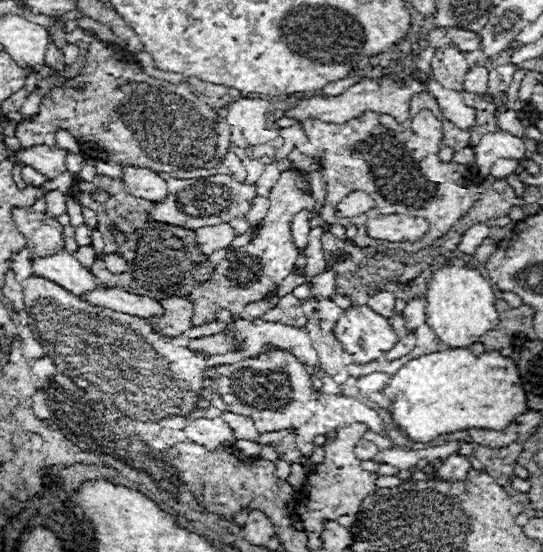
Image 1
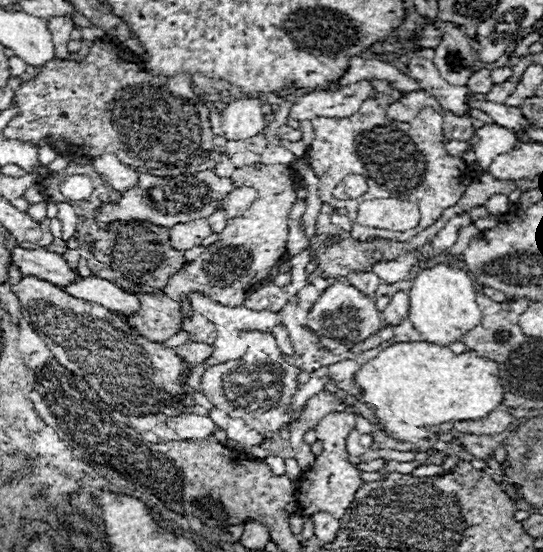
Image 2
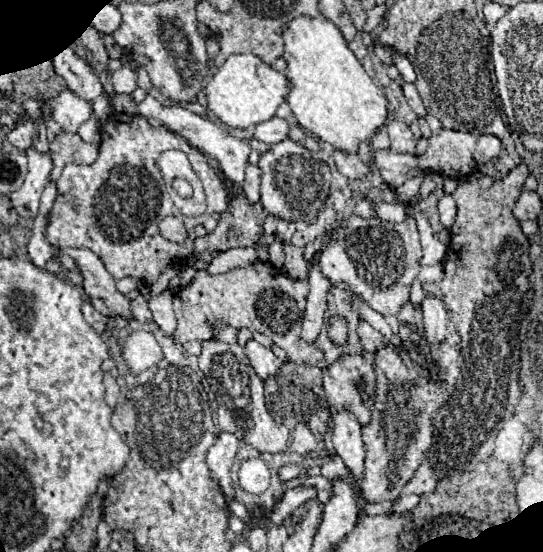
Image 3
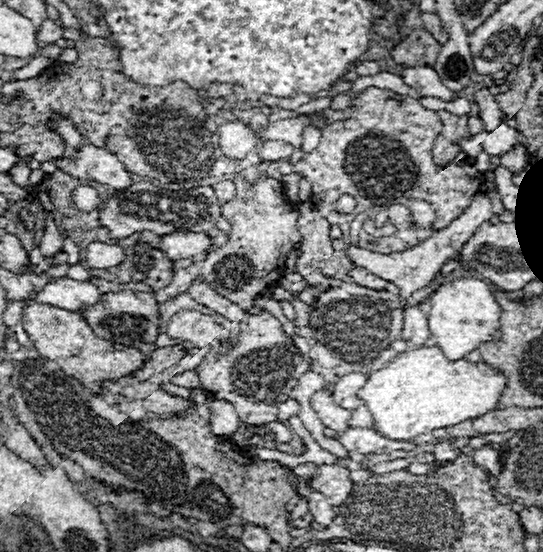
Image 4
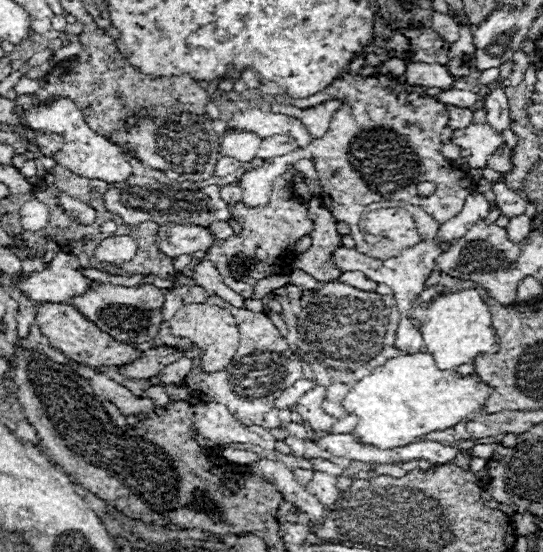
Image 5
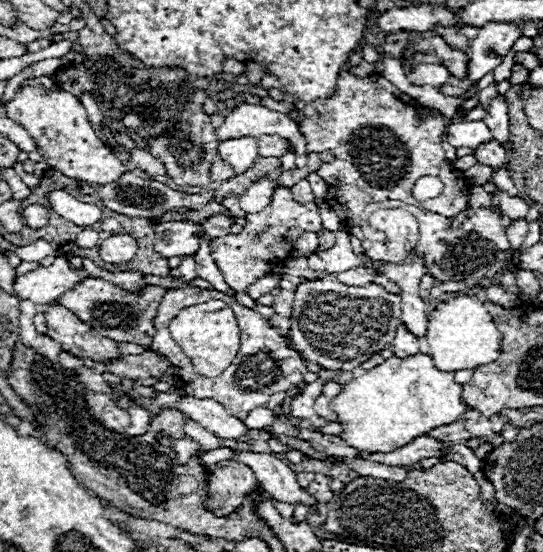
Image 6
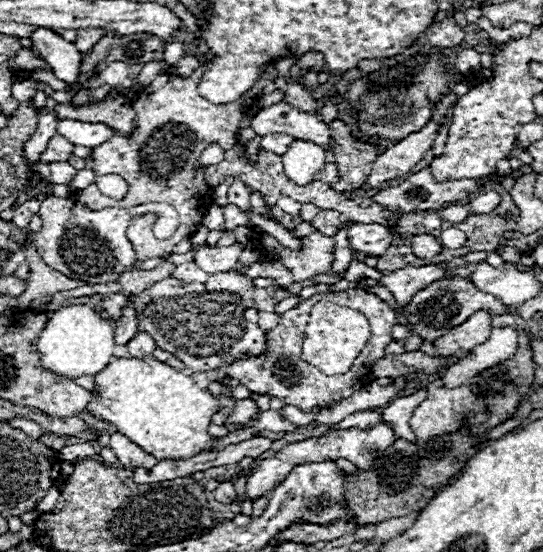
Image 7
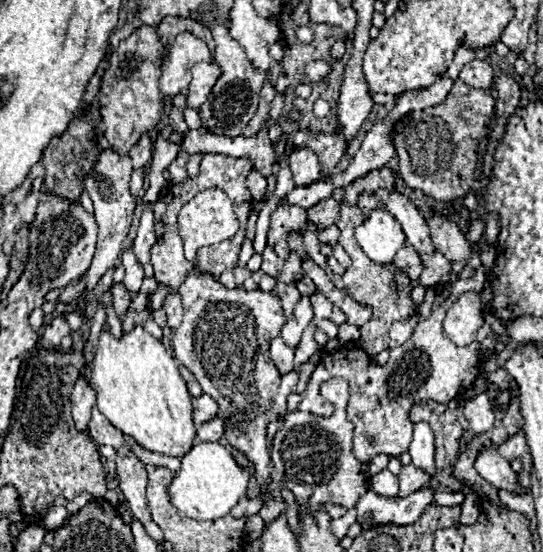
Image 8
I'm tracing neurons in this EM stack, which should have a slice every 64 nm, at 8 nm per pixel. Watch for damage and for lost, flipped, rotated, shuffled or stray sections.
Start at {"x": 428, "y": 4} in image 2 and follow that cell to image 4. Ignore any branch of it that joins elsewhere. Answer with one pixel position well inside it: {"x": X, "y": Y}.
{"x": 432, "y": 24}

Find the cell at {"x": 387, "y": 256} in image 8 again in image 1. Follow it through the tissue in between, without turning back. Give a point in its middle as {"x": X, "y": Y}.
{"x": 247, "y": 118}

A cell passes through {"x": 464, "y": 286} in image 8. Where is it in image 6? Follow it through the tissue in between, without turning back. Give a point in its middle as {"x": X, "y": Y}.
{"x": 373, "y": 129}

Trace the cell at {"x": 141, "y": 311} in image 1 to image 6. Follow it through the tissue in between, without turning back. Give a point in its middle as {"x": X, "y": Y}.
{"x": 40, "y": 286}

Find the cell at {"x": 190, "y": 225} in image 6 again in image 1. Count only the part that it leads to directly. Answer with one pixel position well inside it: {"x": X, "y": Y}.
{"x": 209, "y": 240}

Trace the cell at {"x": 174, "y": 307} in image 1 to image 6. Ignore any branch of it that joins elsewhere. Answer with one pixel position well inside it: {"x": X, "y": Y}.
{"x": 115, "y": 313}

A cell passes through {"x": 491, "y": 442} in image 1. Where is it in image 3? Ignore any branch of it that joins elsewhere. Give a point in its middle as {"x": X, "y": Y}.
{"x": 331, "y": 5}

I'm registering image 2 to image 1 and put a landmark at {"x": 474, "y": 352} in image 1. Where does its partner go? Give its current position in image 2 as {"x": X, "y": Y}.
{"x": 455, "y": 345}

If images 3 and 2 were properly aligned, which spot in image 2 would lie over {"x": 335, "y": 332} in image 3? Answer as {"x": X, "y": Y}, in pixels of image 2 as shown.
{"x": 198, "y": 322}

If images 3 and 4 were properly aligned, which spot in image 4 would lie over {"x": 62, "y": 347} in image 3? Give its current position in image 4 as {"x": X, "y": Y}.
{"x": 270, "y": 61}

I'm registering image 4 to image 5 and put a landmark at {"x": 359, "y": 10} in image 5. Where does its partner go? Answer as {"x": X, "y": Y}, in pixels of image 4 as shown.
{"x": 352, "y": 16}

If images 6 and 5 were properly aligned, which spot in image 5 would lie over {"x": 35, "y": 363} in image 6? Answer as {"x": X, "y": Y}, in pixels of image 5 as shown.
{"x": 35, "y": 363}

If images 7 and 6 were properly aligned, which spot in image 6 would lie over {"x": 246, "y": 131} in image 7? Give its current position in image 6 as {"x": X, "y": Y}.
{"x": 296, "y": 131}

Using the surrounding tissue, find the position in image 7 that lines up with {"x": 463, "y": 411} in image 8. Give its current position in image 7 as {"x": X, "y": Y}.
{"x": 127, "y": 88}

